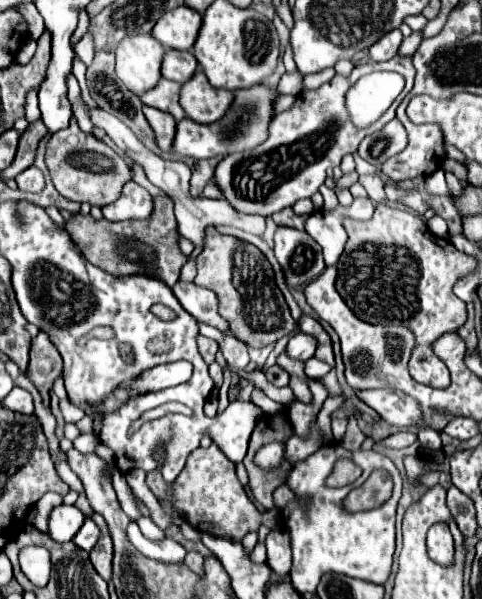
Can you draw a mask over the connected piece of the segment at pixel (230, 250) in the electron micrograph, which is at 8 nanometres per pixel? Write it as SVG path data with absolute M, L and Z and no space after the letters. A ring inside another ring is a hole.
M208 226L204 234L204 250L196 262L198 274L194 284L206 286L218 294L220 314L228 318L230 332L246 346L262 348L296 330L296 322L290 316L284 294L276 286L274 270L256 246L240 238L220 234L214 226Z

